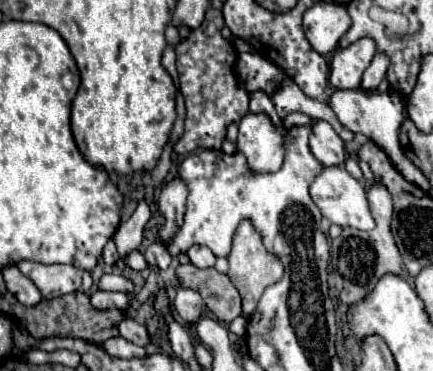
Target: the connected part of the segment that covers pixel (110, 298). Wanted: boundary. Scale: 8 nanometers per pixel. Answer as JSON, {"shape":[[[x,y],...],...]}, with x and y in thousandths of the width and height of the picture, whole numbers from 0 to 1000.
{"shape":[[[222,782],[208,798],[208,814],[226,836],[249,836],[249,830],[296,830],[296,798],[286,787],[245,787],[245,782]]]}

